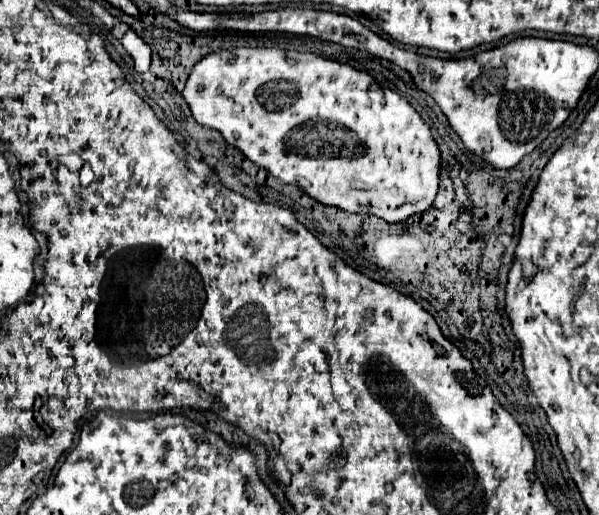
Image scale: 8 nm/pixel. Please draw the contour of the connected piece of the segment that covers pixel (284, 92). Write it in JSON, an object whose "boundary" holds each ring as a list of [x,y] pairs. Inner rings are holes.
{"boundary":[[[246,46],[228,48],[228,50],[212,52],[212,54],[208,54],[196,62],[196,66],[192,68],[192,72],[186,80],[186,88],[184,88],[182,96],[184,96],[186,104],[190,106],[190,112],[196,118],[196,122],[200,122],[202,126],[218,130],[228,144],[232,144],[234,148],[244,152],[246,158],[252,160],[256,166],[268,170],[272,176],[276,176],[284,184],[300,186],[302,192],[306,192],[308,196],[316,198],[318,202],[322,202],[326,206],[336,206],[336,208],[342,208],[346,212],[374,214],[378,218],[384,218],[386,222],[402,222],[408,216],[412,216],[416,212],[424,212],[426,208],[430,208],[434,198],[436,198],[440,152],[438,152],[438,146],[436,146],[428,126],[424,124],[424,120],[418,116],[418,112],[402,96],[398,96],[396,92],[392,92],[388,88],[378,86],[370,74],[360,72],[348,64],[340,64],[336,60],[326,60],[326,58],[310,54],[310,52],[286,54],[280,48],[266,48],[266,46],[262,46],[262,48],[246,48]]]}

